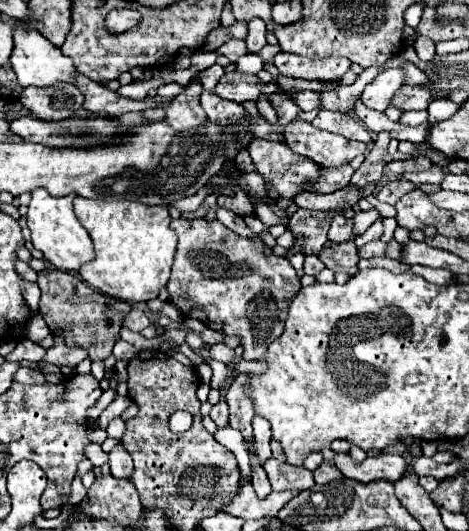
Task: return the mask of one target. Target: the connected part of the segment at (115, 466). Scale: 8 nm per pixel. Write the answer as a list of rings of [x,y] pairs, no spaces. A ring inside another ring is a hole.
[[[122,444],[114,446],[110,452],[110,468],[112,468],[112,476],[118,476],[118,478],[130,478],[130,472],[132,472],[132,458],[130,454],[126,452],[126,448]]]

